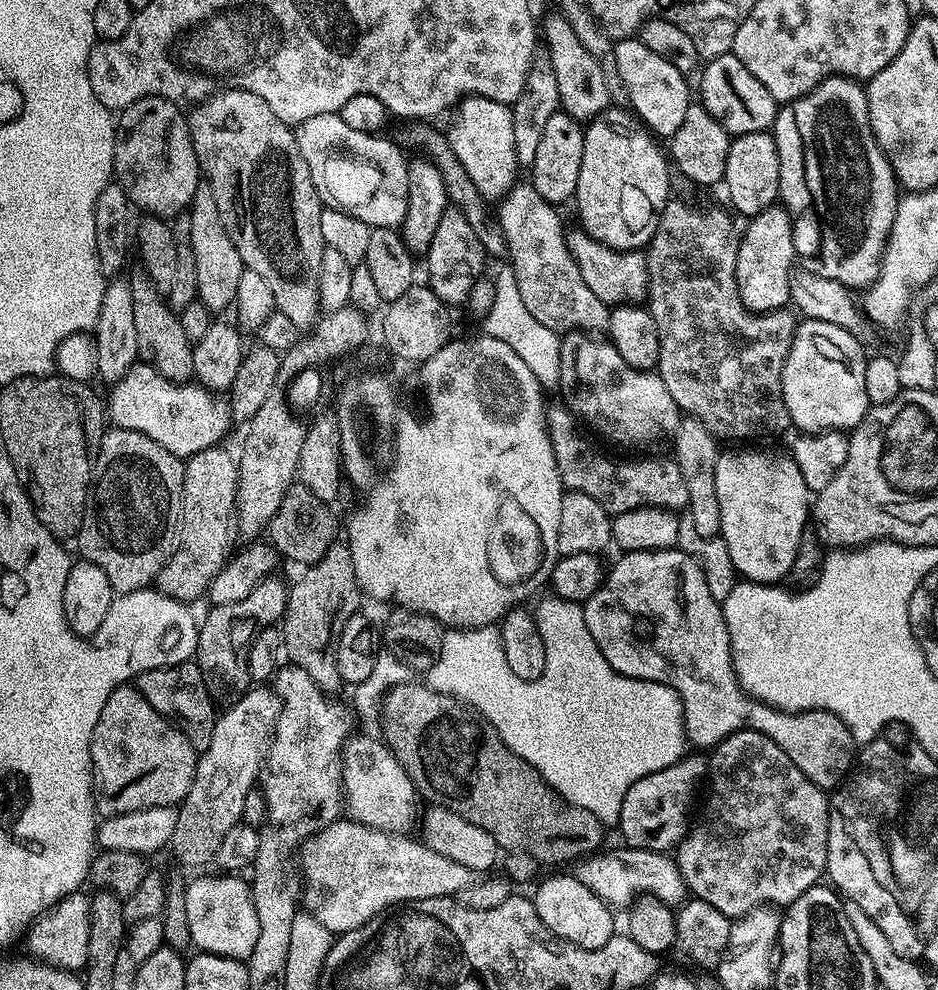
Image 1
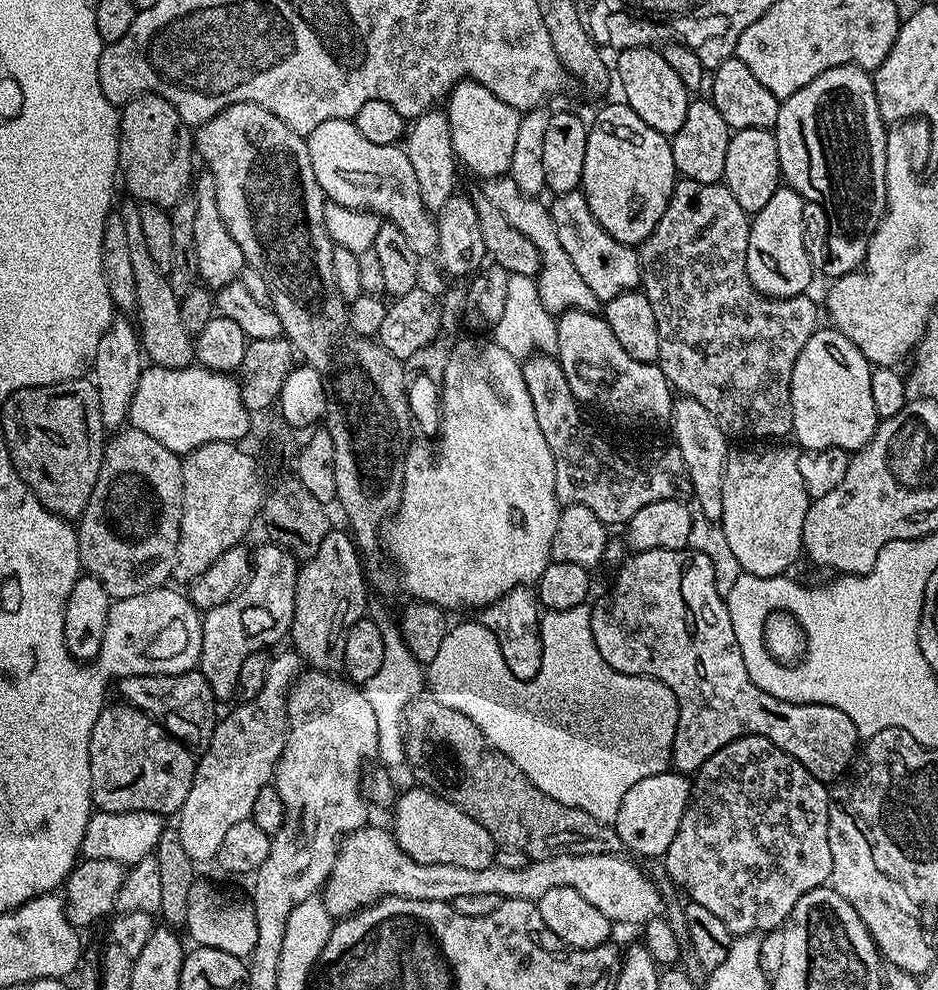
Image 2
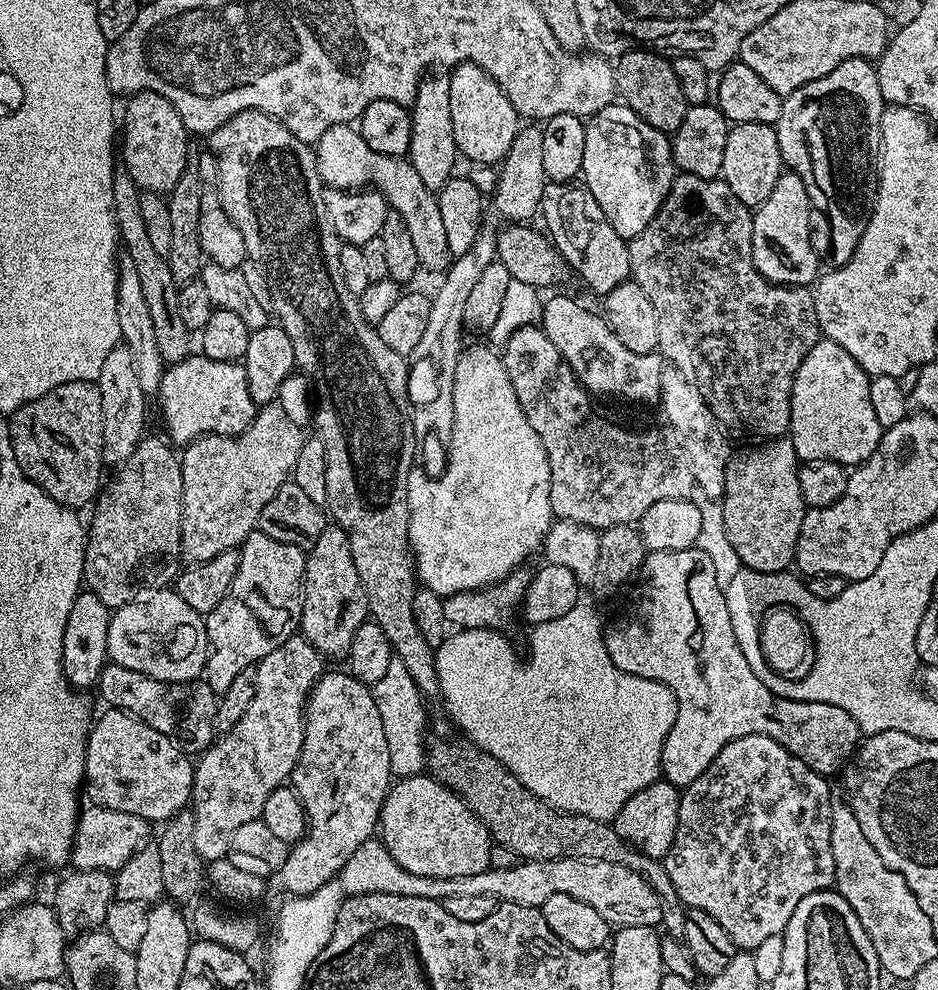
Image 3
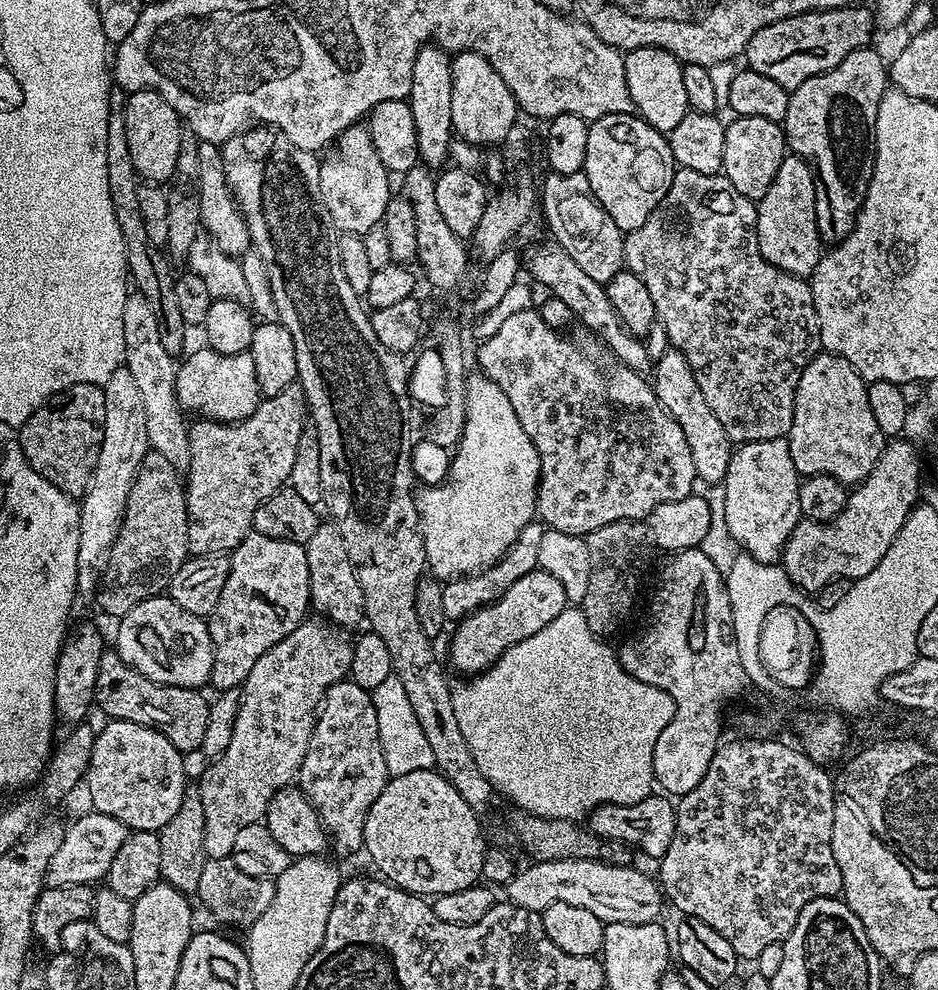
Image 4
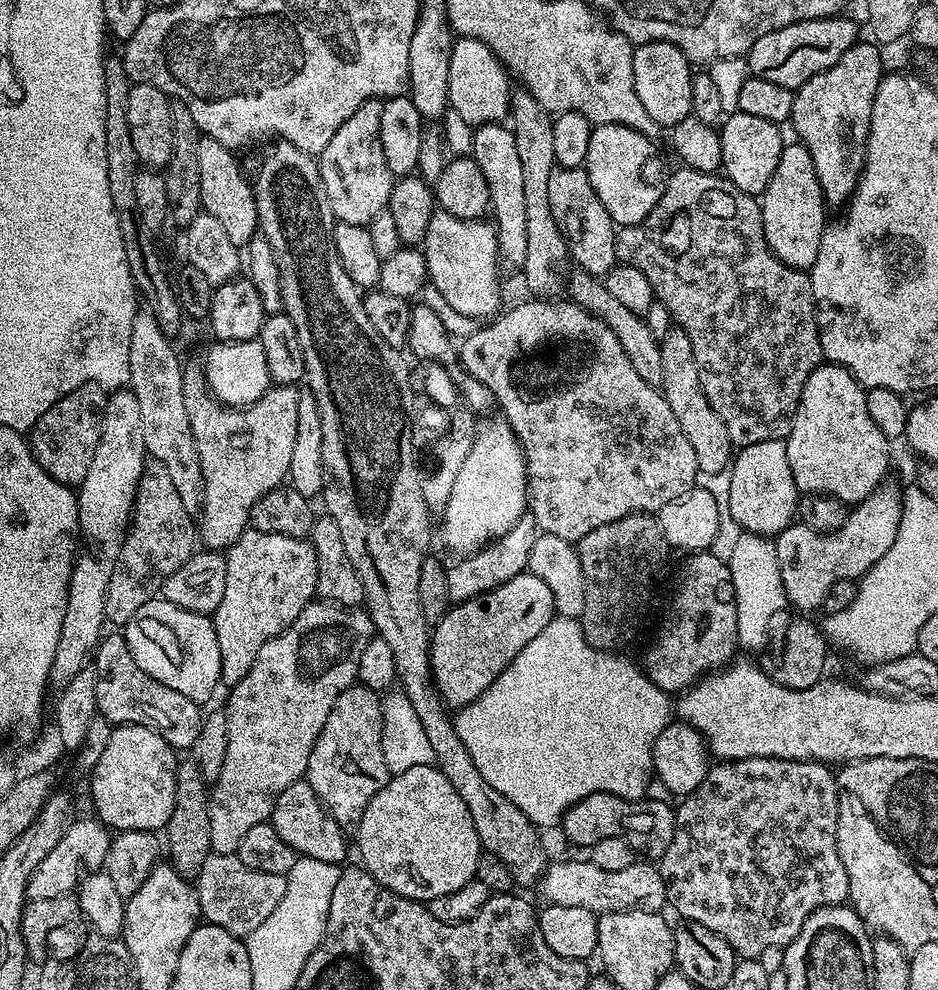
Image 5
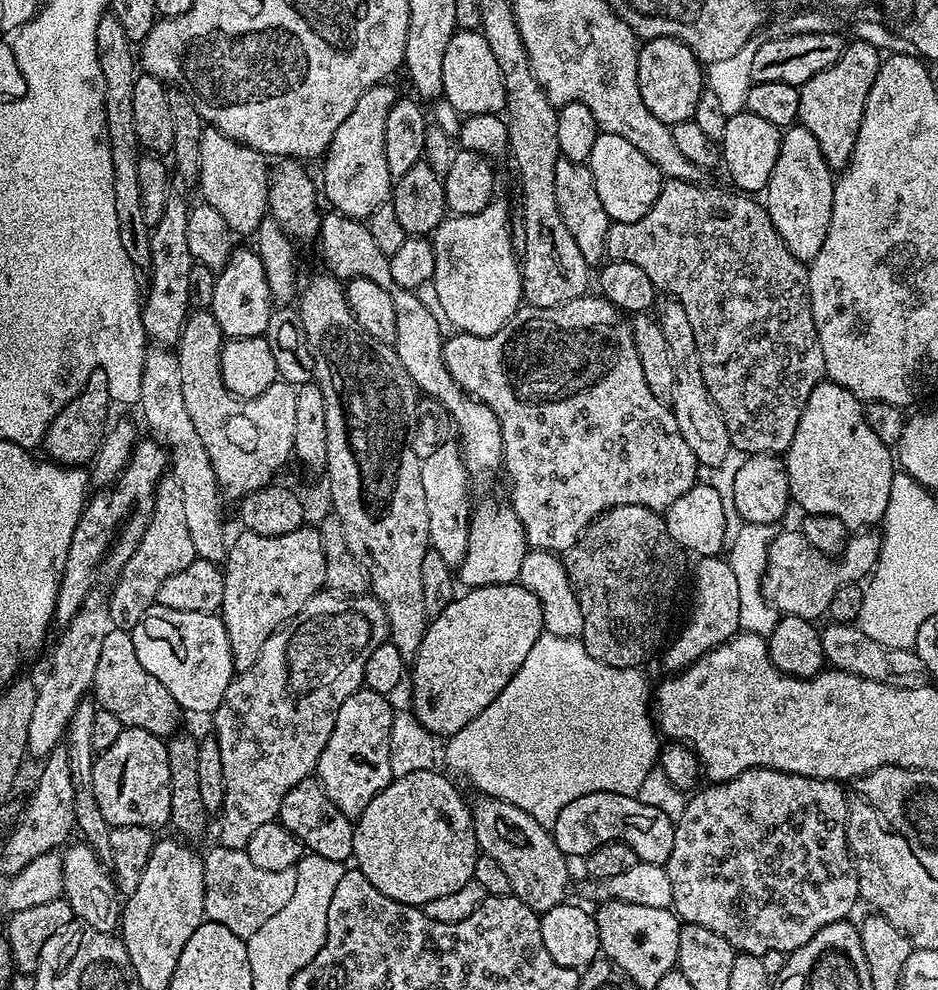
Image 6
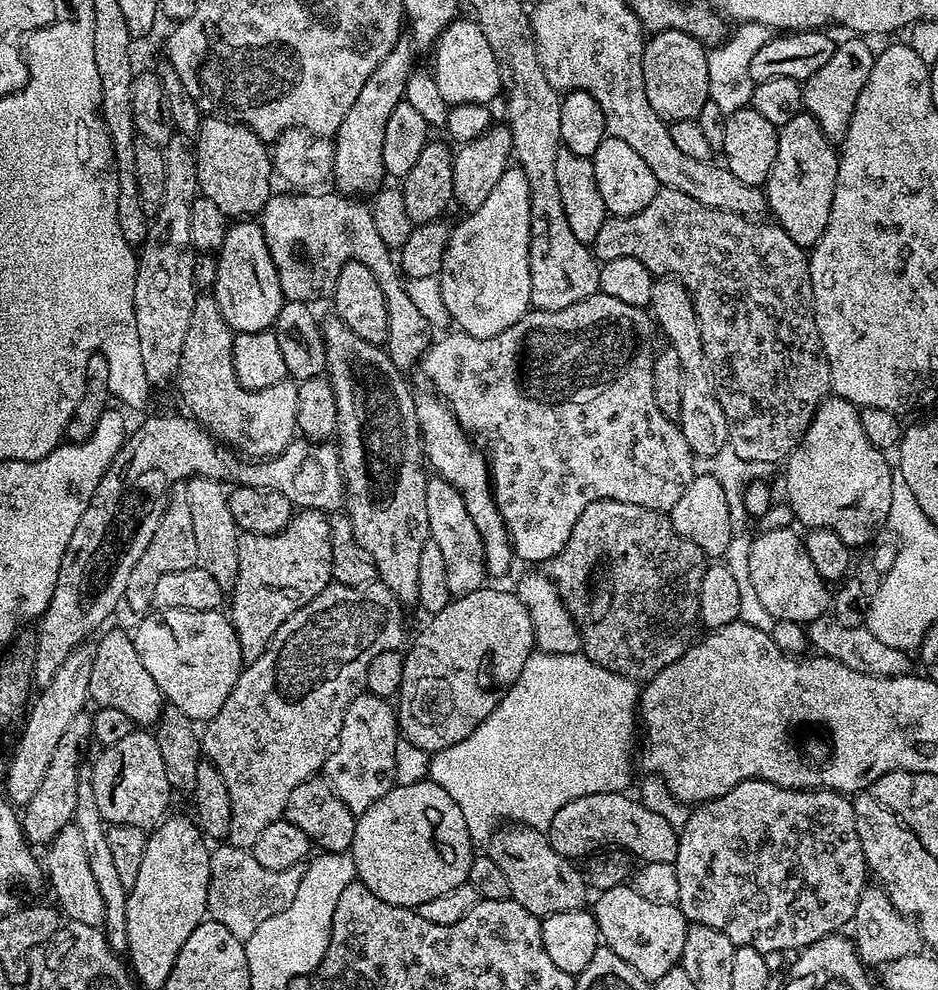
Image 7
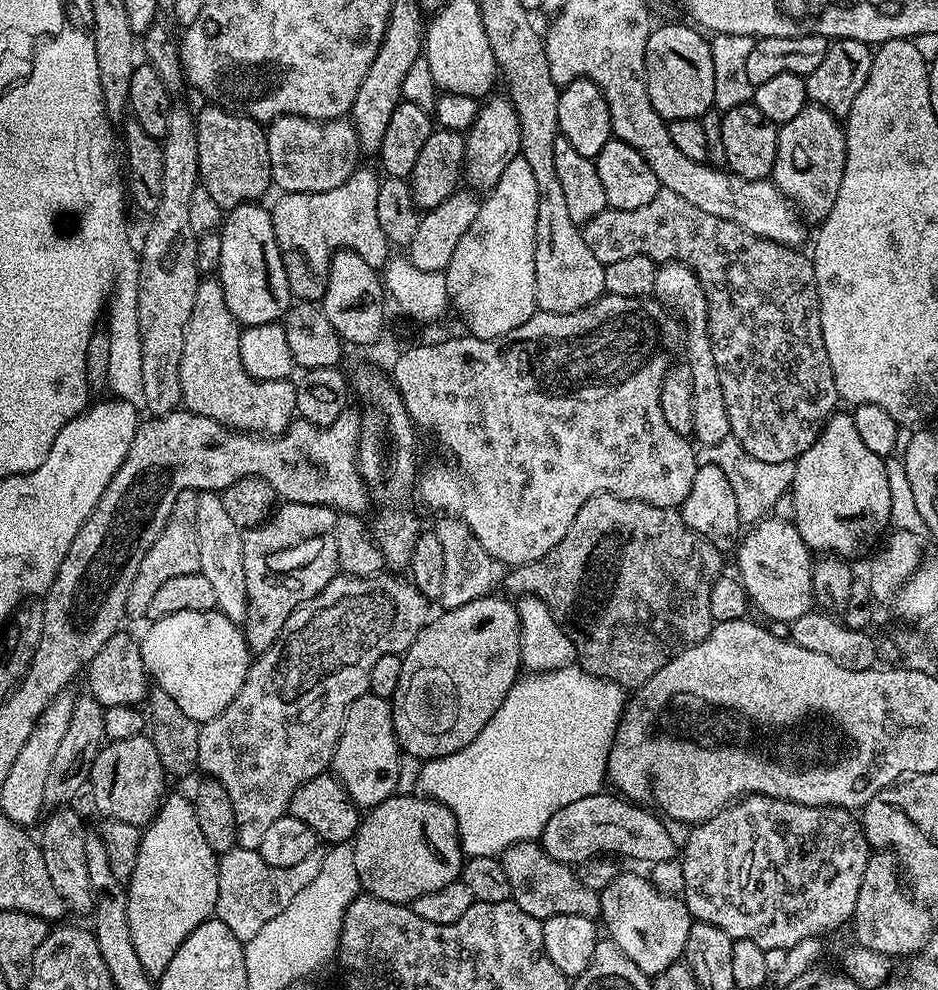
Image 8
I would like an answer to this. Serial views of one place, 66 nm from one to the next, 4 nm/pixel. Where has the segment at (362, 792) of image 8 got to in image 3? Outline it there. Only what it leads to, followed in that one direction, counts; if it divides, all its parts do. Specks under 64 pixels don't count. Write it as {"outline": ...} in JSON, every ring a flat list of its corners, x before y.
{"outline":[[325,671,309,692,304,706,304,741,290,777,290,786,302,802,308,826,274,873,277,886,288,892,284,894,305,896,318,890,327,880,339,877,346,862,350,862,350,854,377,835,380,808,393,776,382,719,374,704,371,687,358,682,347,671]]}

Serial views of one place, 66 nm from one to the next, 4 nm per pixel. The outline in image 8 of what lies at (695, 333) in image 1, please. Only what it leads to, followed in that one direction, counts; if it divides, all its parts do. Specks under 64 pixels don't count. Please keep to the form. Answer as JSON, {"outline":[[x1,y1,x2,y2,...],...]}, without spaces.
{"outline":[[661,188,658,194,654,194,654,199,646,202,646,206,638,206,638,210,618,210,607,207,596,215,595,223,600,224,600,237,597,240,593,239,591,246,594,250,594,258,598,258,598,262,604,265,609,264,617,256,649,256,656,261,657,265,667,264,669,260,680,260,686,266,690,266,690,270,694,270,706,294,714,366,718,366,718,382,722,382,722,398,726,398,726,418,730,418,730,435,740,443,742,450,746,450,746,454,758,458,758,462,770,462,774,466,780,466,780,464,788,466,795,462,816,441,825,420,838,408,834,370,830,370,830,358,826,354,826,346,822,338,820,303,811,259,805,253,803,256,799,247,779,244,762,238,758,234,750,234,750,230,742,230,742,226,734,222,726,222,726,218,714,218,714,214,706,214,706,210,698,210,698,206,690,206,686,198,681,198,679,194,674,194,674,190,665,188]]}

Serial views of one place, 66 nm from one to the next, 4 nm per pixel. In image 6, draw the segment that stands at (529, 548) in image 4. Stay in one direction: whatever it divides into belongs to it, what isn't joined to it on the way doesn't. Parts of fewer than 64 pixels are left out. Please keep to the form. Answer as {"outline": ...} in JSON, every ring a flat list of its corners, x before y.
{"outline":[[492,498,473,505,469,513,467,548,466,558,456,572,459,583,466,588,515,583,521,574,522,561,530,551,522,522,512,507,502,506]]}

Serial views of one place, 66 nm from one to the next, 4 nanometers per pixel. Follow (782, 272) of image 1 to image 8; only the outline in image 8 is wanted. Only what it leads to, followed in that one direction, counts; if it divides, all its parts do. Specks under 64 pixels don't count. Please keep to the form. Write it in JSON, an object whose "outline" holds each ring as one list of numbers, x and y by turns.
{"outline":[[810,102,805,108,798,110,797,116,790,118,790,122,779,125,776,133,778,150,770,179,776,185,776,189,792,203,792,207,799,211,809,225,823,224,834,206,834,198,838,198,838,189,842,186,842,170,846,170,844,130,845,125,838,117]]}

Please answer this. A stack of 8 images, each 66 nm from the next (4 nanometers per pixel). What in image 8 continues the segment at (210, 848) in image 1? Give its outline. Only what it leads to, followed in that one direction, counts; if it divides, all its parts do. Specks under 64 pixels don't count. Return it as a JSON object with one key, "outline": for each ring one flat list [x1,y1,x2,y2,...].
{"outline":[[392,574,370,578,336,575,317,596,310,598,282,626,274,646,259,653,249,663,242,690,214,718,199,725,198,764,211,779,226,786,234,805,234,822,238,826,237,845,259,850,266,830,288,812,290,798,302,782,323,776,329,771,338,738,350,702,368,692,370,670,386,654,403,654,428,625,430,602,407,579,396,581]]}

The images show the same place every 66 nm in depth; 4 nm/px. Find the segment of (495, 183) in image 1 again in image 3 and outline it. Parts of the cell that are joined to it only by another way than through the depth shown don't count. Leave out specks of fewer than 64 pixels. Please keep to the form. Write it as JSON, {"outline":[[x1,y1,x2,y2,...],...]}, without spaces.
{"outline":[[457,64,448,76,450,82,450,119,454,122,457,153,468,162,499,165,510,150,510,142,522,131,522,118,514,110,510,98,482,70,473,64]]}

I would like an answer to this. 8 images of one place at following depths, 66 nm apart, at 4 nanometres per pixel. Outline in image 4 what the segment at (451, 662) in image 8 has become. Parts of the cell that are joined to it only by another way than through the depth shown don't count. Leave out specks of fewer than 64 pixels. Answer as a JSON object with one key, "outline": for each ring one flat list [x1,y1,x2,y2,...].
{"outline":[[537,567,518,578,497,601,468,614,455,625,452,662,460,672,479,674,499,658,505,648,538,634,542,626,550,626,550,622,554,622,554,618,558,618,558,614,562,614,567,607,569,602,566,590,562,590,562,582,558,582,554,574]]}

